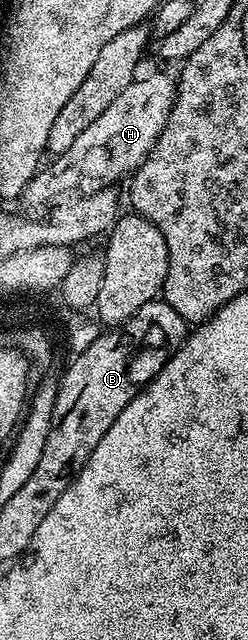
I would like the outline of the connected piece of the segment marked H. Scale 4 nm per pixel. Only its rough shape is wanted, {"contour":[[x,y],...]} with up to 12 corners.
{"contour":[[140,75],[69,150],[40,167],[22,203],[82,180],[126,181],[153,150],[177,80]]}

